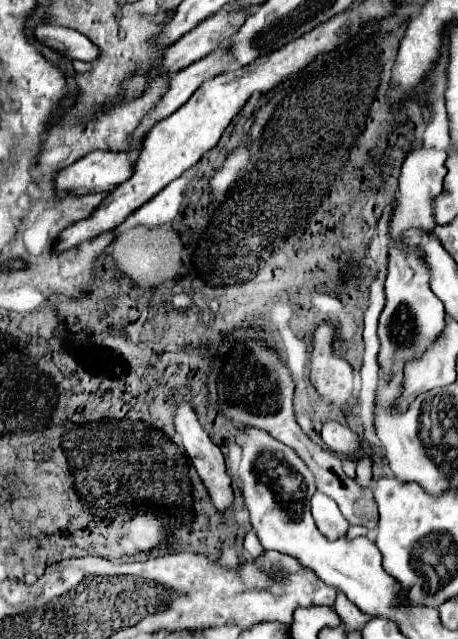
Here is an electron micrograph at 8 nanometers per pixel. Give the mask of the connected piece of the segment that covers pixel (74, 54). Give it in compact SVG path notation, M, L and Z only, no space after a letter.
M45 24L35 30L35 36L37 36L37 40L45 42L53 50L57 50L69 58L75 58L75 60L93 62L99 56L99 48L87 36L83 36L81 32L71 30L71 28Z

